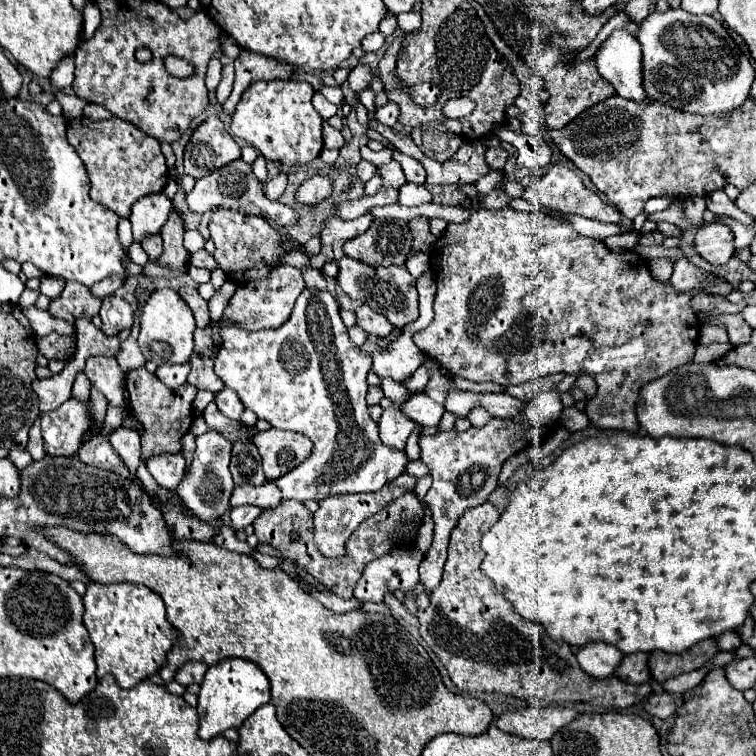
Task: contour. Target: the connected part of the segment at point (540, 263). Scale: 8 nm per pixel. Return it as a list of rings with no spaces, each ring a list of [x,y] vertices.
[[[501,208],[501,210],[477,210],[469,216],[467,222],[463,224],[449,224],[445,228],[445,232],[437,238],[433,250],[431,250],[431,270],[435,274],[437,280],[437,294],[435,294],[435,302],[433,302],[433,310],[435,310],[435,318],[433,322],[413,334],[413,342],[417,344],[417,348],[427,354],[429,358],[433,358],[441,368],[449,370],[453,376],[465,378],[465,380],[495,380],[497,384],[521,384],[525,380],[537,378],[537,376],[545,376],[545,374],[581,374],[581,372],[591,372],[591,370],[601,370],[601,372],[591,372],[595,374],[595,380],[598,386],[596,394],[587,401],[585,414],[589,416],[589,420],[597,426],[597,428],[605,428],[605,430],[627,430],[633,432],[639,428],[637,416],[635,416],[635,402],[639,396],[639,390],[643,384],[651,382],[653,378],[661,378],[667,372],[691,362],[693,358],[693,350],[695,350],[695,342],[699,336],[699,322],[695,316],[695,310],[691,308],[691,298],[699,292],[711,294],[711,296],[727,296],[733,286],[719,274],[713,274],[711,278],[703,280],[699,288],[695,290],[675,290],[671,286],[671,282],[659,282],[651,276],[647,262],[633,250],[623,250],[623,252],[611,252],[603,240],[595,240],[595,238],[585,238],[581,236],[577,230],[573,230],[571,224],[553,218],[551,214],[543,214],[543,212],[517,212],[513,208]]]

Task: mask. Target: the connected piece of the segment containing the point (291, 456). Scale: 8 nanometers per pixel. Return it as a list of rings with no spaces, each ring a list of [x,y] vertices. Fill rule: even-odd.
[[[277,428],[257,432],[253,436],[253,444],[261,454],[267,480],[277,480],[283,474],[291,472],[311,454],[313,448],[313,442],[307,436]]]

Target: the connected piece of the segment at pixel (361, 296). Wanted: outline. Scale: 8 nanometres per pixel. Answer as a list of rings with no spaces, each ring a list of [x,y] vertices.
[[[281,238],[281,246],[285,250],[297,250],[297,252],[303,252],[311,266],[313,268],[323,268],[325,262],[335,262],[339,272],[335,276],[335,282],[343,288],[343,292],[351,298],[351,300],[359,300],[361,304],[369,306],[371,310],[375,310],[377,314],[383,314],[395,328],[403,328],[407,326],[409,322],[415,322],[419,318],[419,302],[417,302],[417,288],[415,288],[415,278],[407,272],[405,264],[401,266],[369,266],[369,264],[363,264],[363,262],[357,262],[353,258],[325,258],[323,252],[319,254],[309,254],[305,250],[305,246],[301,242],[295,242],[293,238]]]

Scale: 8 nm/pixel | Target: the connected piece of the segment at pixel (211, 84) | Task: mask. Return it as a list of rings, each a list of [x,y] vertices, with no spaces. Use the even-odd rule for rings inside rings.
[[[211,58],[209,62],[209,68],[207,68],[207,78],[205,78],[205,84],[209,88],[209,92],[213,92],[217,88],[217,84],[221,82],[221,62],[217,58]]]

